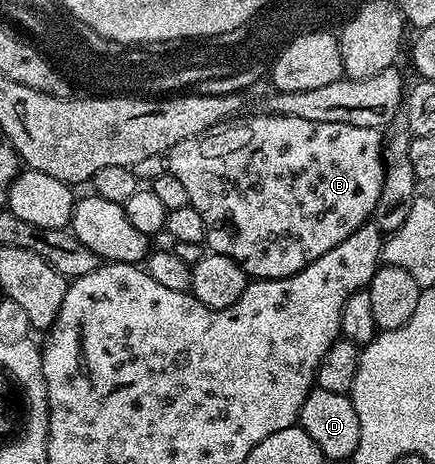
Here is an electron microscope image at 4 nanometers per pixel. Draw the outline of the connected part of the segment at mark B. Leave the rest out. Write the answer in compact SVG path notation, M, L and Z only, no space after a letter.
M254 113L236 116L216 126L211 126L203 134L189 136L173 144L171 150L167 151L165 155L166 169L173 176L177 176L177 180L181 180L185 192L189 192L191 206L197 208L197 212L201 212L207 229L205 246L210 253L229 256L229 260L236 262L248 276L255 280L288 278L297 272L301 272L309 264L313 264L313 260L325 256L325 252L329 252L329 248L337 248L337 244L341 244L341 240L353 236L353 232L357 232L357 228L364 226L374 215L375 205L381 196L381 188L383 187L385 138L379 130L361 128L353 124L333 124L332 122L317 124L313 120L301 120L301 116Z

